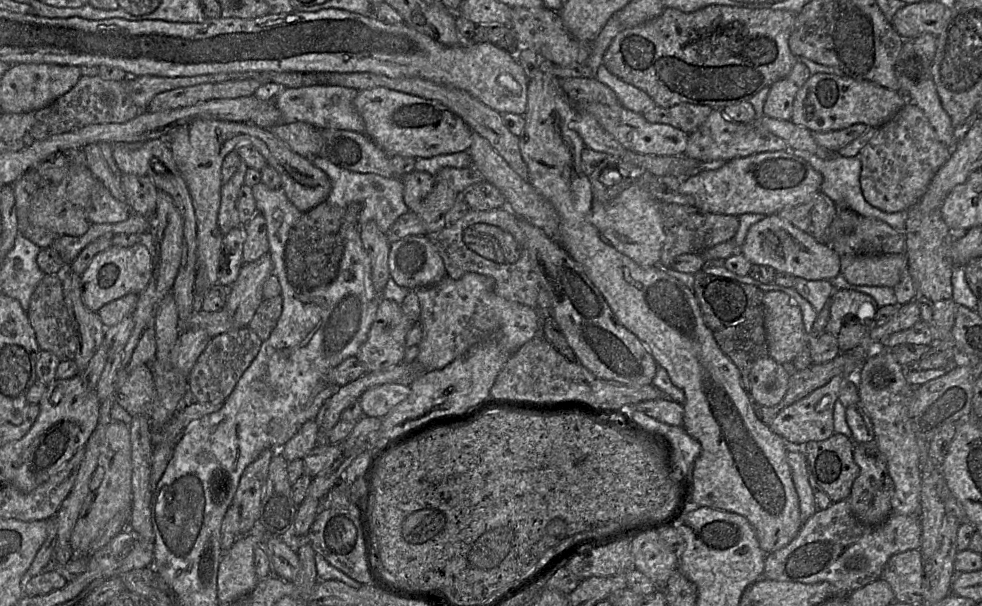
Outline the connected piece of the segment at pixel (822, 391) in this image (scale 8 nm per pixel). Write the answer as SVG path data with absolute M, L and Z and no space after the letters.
M844 375L835 376L826 385L812 391L807 396L803 397L802 399L796 401L795 403L793 403L793 404L789 405L788 407L784 408L783 410L781 410L777 414L777 416L774 418L772 423L769 425L771 431L773 431L775 434L781 436L786 441L786 443L790 445L790 447L796 447L796 448L803 448L803 446L805 444L807 444L808 442L811 442L811 441L822 441L822 440L828 439L830 436L832 436L834 434L834 407L835 407L836 401L839 399L839 392L840 392L841 385L847 378L852 378L852 377L847 377Z

